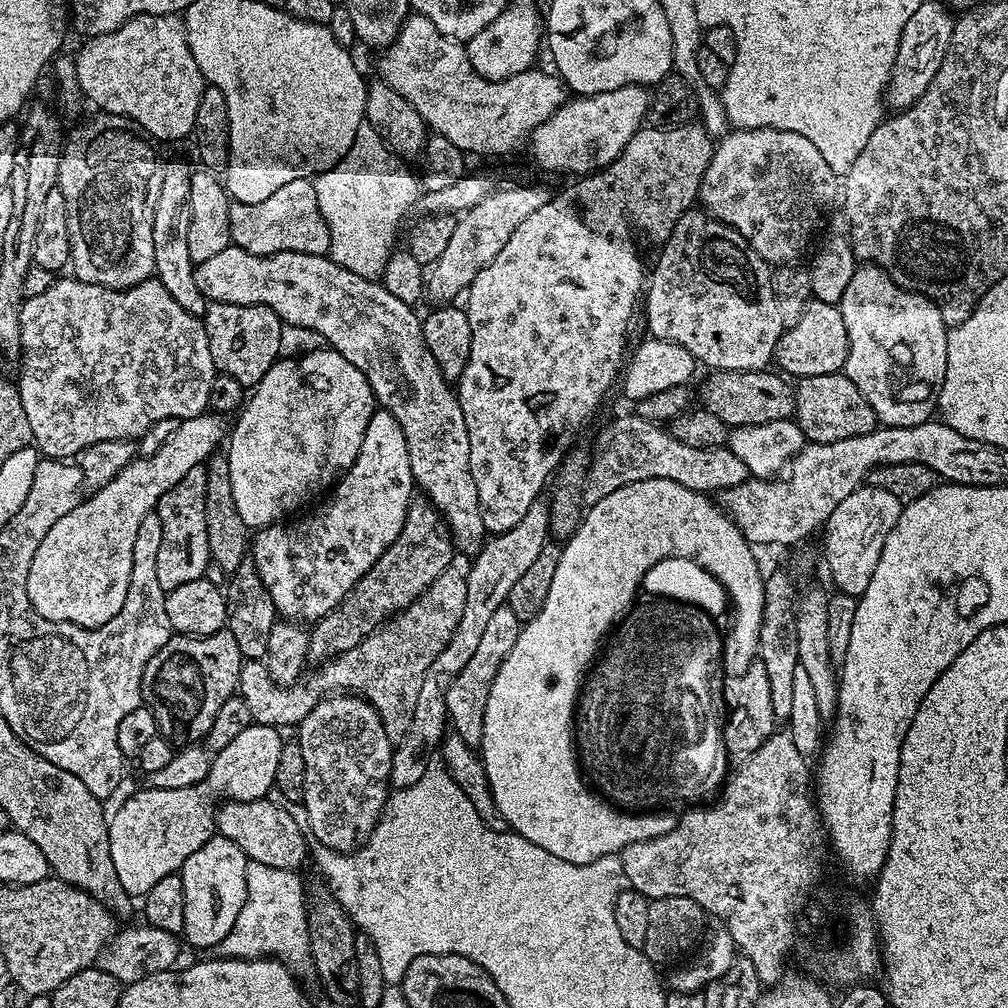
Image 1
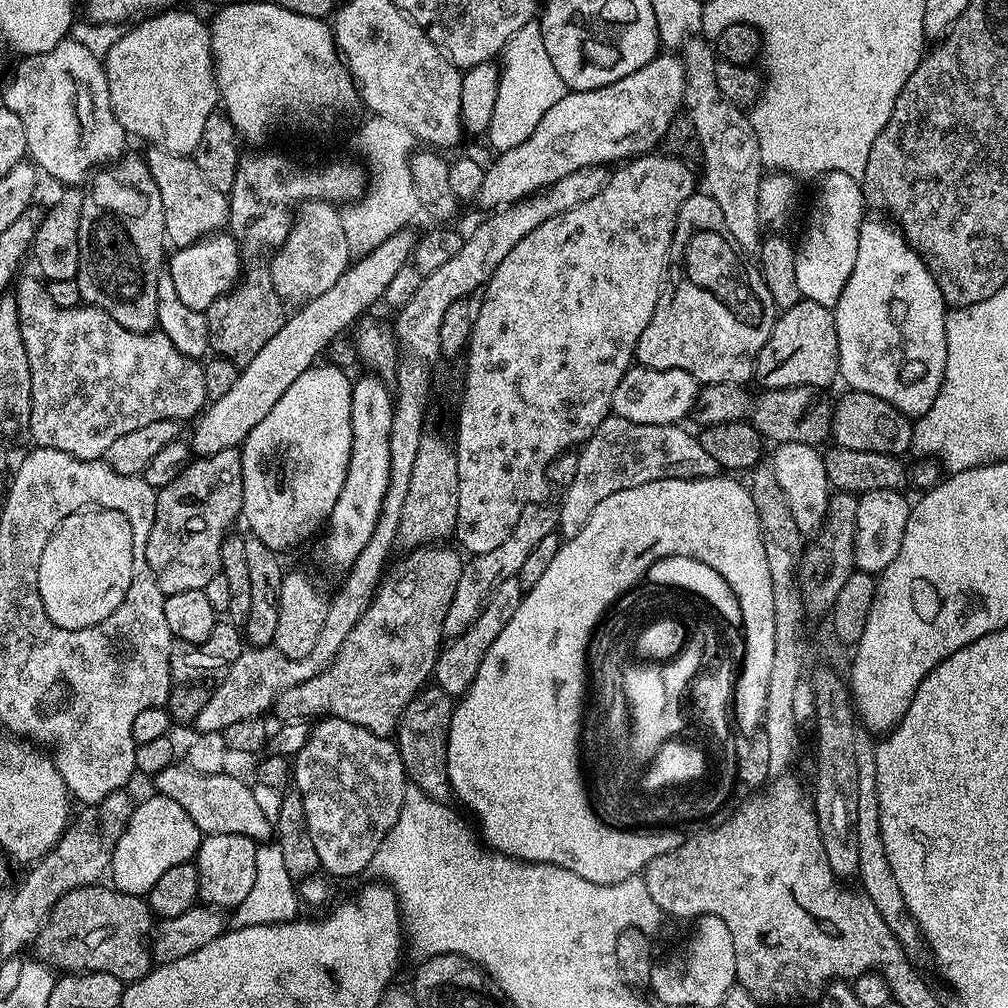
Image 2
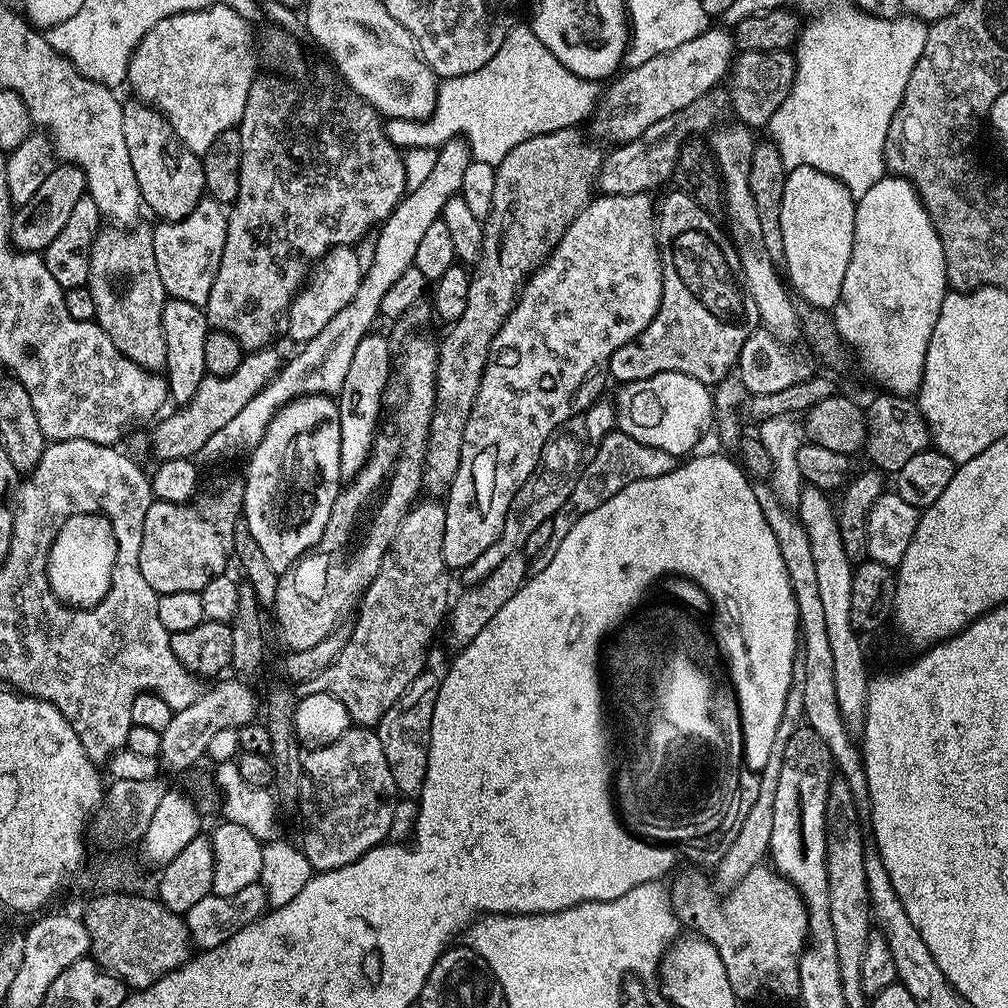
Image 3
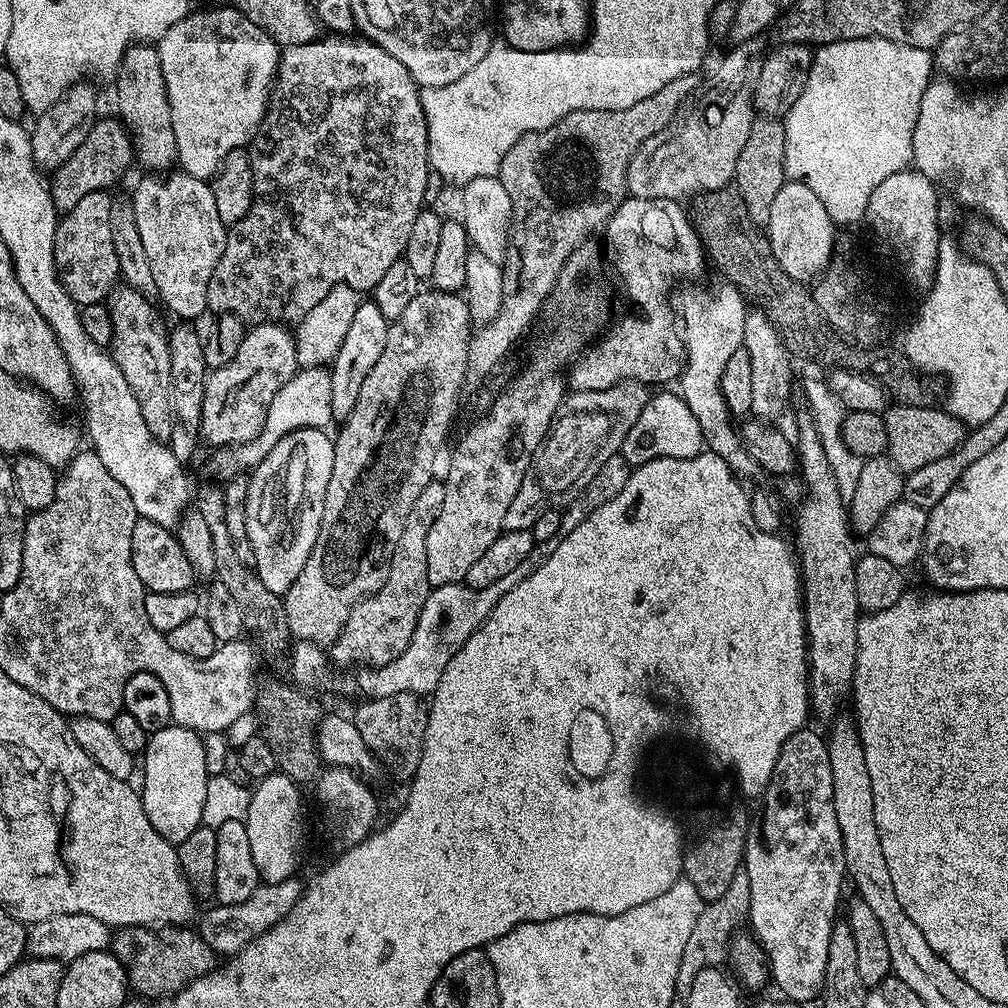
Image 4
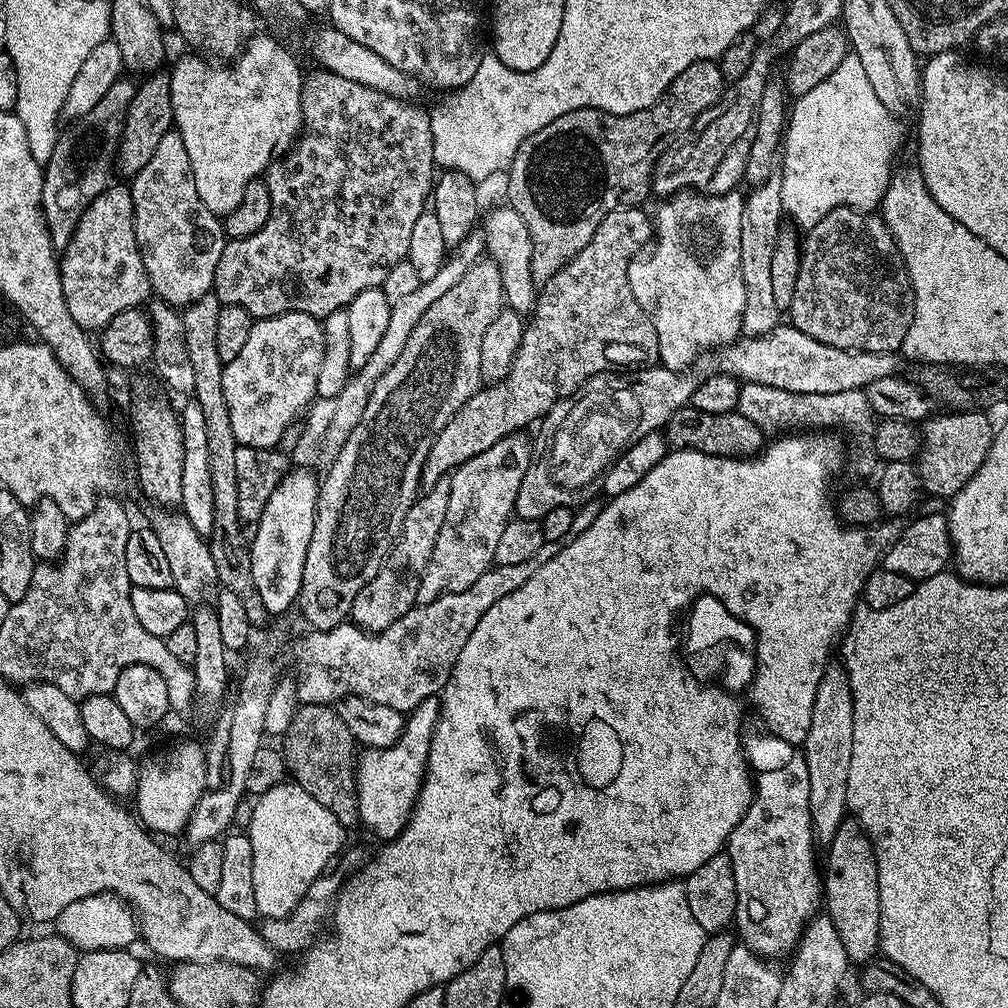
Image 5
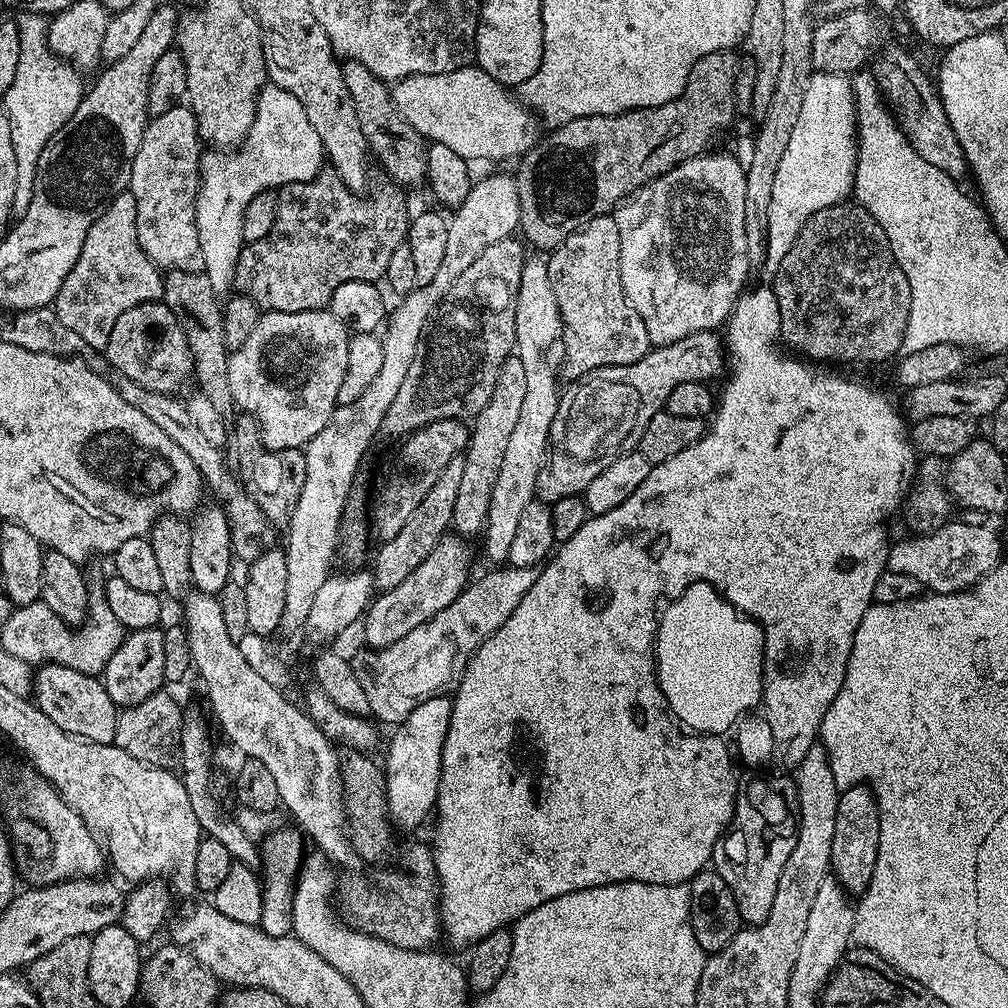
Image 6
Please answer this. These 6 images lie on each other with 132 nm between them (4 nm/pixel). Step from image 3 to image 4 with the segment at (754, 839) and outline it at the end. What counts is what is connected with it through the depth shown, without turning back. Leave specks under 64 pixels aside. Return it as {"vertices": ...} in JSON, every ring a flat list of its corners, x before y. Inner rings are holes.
{"vertices":[[743,870,736,873,735,878,730,882,730,890,722,898,711,901,701,911,698,922,694,922,694,931,690,934,686,946,682,950,682,962,678,966,678,982,676,983,677,997,684,998,690,989,694,978,702,974,707,968,719,969,724,959,729,959,730,949,734,944,732,931,748,915,748,903,750,902,750,882]]}

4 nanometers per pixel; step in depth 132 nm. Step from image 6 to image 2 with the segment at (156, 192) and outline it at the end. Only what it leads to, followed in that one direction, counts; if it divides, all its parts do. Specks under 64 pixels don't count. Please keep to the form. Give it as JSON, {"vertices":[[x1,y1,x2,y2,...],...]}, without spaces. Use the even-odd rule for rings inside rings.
{"vertices":[[224,230,195,240,185,248,175,249,167,257,166,271,170,274,170,278,174,278,174,290,178,298,182,298,182,302,185,306,190,306,190,310,207,313,209,306,223,292,229,292,241,279,240,252,242,248,237,244,236,237]]}

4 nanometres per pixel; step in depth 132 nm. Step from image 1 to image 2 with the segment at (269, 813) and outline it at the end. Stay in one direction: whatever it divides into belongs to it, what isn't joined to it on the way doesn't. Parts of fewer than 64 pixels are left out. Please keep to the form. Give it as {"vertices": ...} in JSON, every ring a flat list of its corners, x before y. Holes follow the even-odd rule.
{"vertices":[[173,762,154,778,155,791,178,802,178,806,182,806,186,814,190,814,194,826,198,826,198,830,204,836,242,834,257,842,271,841,274,836,274,824,269,813,268,816,264,813,259,798,252,793,252,788,246,781,228,775,227,771,202,774,187,763]]}

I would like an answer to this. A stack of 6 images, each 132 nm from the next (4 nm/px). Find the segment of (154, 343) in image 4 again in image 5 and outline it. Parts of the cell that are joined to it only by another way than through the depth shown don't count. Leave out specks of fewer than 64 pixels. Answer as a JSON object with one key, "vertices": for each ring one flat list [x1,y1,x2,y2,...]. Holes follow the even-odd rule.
{"vertices":[[133,395,132,436,136,439,136,472,140,475,140,486,145,494,165,509,177,507,182,498,182,430,177,413,168,404,152,396]]}

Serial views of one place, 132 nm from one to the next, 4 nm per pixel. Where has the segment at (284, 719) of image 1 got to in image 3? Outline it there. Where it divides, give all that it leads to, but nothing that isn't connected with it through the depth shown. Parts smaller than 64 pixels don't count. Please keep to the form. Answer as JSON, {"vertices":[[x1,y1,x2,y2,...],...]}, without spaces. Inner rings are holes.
{"vertices":[[424,498,408,509,386,554,380,559,380,569,374,582,370,582,363,592,355,613,356,625,351,625,346,646,340,651,340,659,314,678,297,683,294,688,297,697,333,692,340,697,342,706,346,706,356,726,376,726,386,710,402,698,406,686,410,686,410,682,425,671,424,659,428,656,427,648,432,644,432,635,439,626,441,629,450,608,450,570,442,558,442,534,446,534,446,510,439,499]]}

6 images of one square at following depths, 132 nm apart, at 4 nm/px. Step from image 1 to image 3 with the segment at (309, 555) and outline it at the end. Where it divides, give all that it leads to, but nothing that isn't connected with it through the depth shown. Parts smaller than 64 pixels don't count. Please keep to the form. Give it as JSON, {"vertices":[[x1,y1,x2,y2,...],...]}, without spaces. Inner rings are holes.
{"vertices":[[366,335,358,342,354,349,354,358,348,360,346,382,342,382,342,390,336,400,342,438,340,479,344,482,353,480,356,471,368,460,372,443,376,441,376,429,382,420,384,391,394,366,394,350,392,352,386,337,376,335]]}

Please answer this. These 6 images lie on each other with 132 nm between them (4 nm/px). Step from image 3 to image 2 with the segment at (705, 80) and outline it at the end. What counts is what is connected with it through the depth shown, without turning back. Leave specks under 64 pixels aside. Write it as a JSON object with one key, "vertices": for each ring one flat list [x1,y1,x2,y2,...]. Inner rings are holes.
{"vertices":[[657,54,650,63,642,66,642,70,638,70,634,74,626,74,626,78,622,78,618,82,610,82,610,86,602,86,594,90,582,90,581,92,565,91,564,97,558,102,554,102,554,106,550,106,550,110,546,110,546,114,542,118,542,122,538,122,538,126,534,130,534,134,530,134,530,138,526,138,526,142,522,142,518,146,514,146,510,150,499,153,495,158,496,161,491,165,487,165,484,177,482,178,482,190,478,197,478,204,487,210,499,210,509,204,514,204,518,200,531,196,545,188,549,188,554,182,558,182,562,178,566,178,566,174,574,174,574,170,582,170,590,166,610,166,615,162,624,162,629,158,635,158,641,154,648,154,653,151,652,148,656,143,658,145,665,139,668,129,673,127,676,111,681,111,684,102,684,87,686,86,686,70,684,69,683,59,676,54]]}

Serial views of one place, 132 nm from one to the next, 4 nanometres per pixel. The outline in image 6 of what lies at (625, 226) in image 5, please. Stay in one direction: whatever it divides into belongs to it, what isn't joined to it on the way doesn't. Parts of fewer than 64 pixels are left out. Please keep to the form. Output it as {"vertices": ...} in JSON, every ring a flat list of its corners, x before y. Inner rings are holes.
{"vertices":[[609,214,606,216,595,216,590,218,590,222,586,222,574,234,570,234,563,240,557,248,551,249,550,255,547,257,548,273,550,274,550,286,554,288,554,298,558,300,558,310,562,318,562,326,564,327,564,334,562,337,562,352,564,348,564,368,562,364,562,372,568,378,579,378,593,372,595,368,609,368,610,366,622,366,623,364,633,364,650,351,648,343,648,335,646,334,646,326,642,322,642,318,634,310,634,306,626,298,624,287,622,286,622,278,620,277,620,239,618,238,618,222,615,215],[436,420,433,424,427,424,426,427,411,433,401,443,405,444,401,446,400,453,397,454,396,461,393,462,392,469,384,480,384,485,377,490,376,501,372,504,370,524,375,535,376,532,380,535,381,541,394,538,394,534,398,534,402,526,406,526,410,514,418,510,418,502,426,498,430,486,438,482,438,474,446,470,446,462,450,462,450,458,461,455,468,447,469,435,470,428,467,423,459,420]]}

